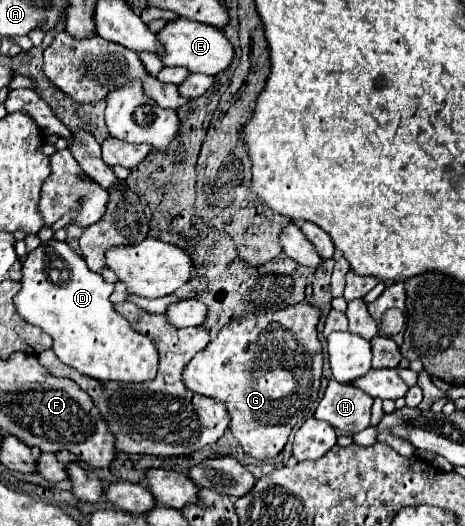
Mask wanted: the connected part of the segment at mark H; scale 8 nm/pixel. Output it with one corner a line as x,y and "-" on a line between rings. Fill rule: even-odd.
331,379
319,399
315,417
327,421
335,429
341,429
343,433
357,433
369,427
371,403
373,399
365,395
365,391

